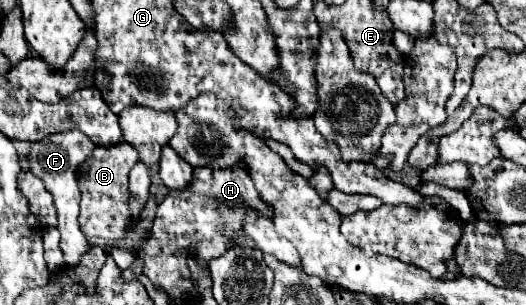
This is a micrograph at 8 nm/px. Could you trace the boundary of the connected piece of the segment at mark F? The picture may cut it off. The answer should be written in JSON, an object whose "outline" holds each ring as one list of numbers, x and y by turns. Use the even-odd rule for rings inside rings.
{"outline":[[79,130,59,132,59,134,53,134,53,136,47,136,45,140,29,142,29,154,27,154,29,170,45,182,45,188,55,198,57,216,59,216,57,230,61,232,61,250,65,254,65,264,69,268,77,266,79,260,81,260,81,254,85,254,91,248,87,238,81,234,79,220,77,220,79,200,81,200,81,190,77,188,77,168,89,156,89,152,93,152,93,148,95,148,95,144]]}

